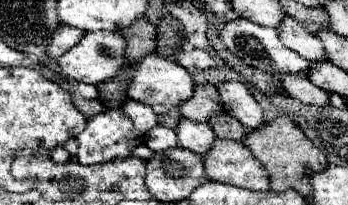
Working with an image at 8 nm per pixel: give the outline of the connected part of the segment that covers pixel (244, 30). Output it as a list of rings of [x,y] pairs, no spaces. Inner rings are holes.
[[[236,18],[236,20],[224,22],[222,32],[220,32],[220,40],[224,42],[224,46],[232,54],[236,54],[240,60],[244,60],[244,64],[260,68],[264,72],[272,72],[272,74],[286,74],[286,72],[302,74],[308,68],[308,60],[304,60],[302,56],[298,56],[296,52],[292,52],[290,48],[286,48],[280,42],[276,28],[266,28],[266,26],[254,24],[254,22],[244,20],[244,18]]]

